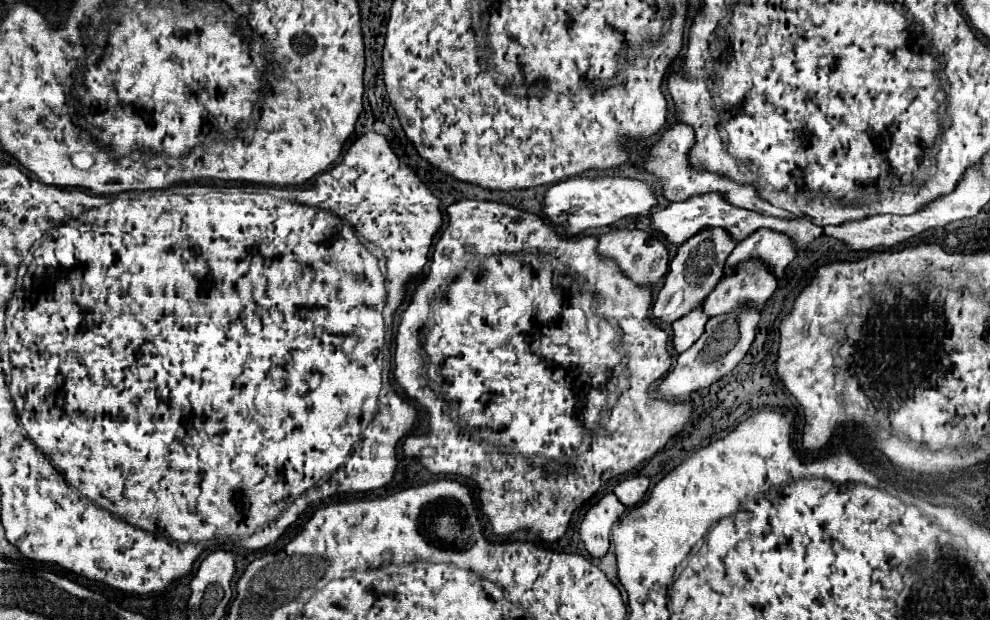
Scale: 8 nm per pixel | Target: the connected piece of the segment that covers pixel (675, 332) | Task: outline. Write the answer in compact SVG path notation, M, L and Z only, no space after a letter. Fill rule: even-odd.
M698 308L696 312L690 312L688 316L684 316L684 320L678 320L676 324L672 324L672 346L674 346L674 350L678 354L688 350L702 336L706 322L708 322L708 316L704 316L702 308Z

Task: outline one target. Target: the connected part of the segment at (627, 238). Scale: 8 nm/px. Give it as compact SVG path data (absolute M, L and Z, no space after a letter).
M618 230L618 232L606 232L598 238L598 254L614 260L618 270L628 276L636 286L648 286L654 288L658 280L666 274L668 270L668 250L666 244L660 238L650 238L646 232L640 230Z

